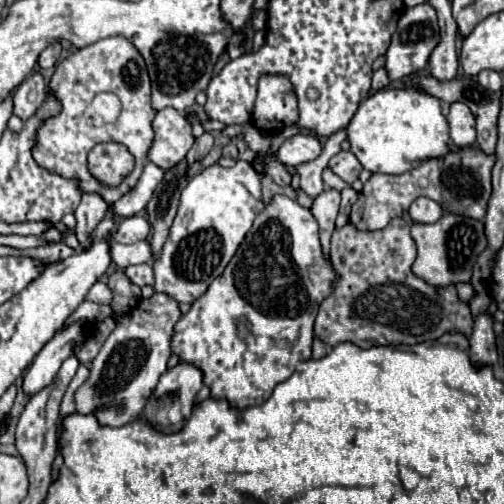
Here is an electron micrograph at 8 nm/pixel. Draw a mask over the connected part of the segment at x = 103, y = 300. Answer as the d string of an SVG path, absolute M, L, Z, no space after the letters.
M97 281L87 294L89 301L95 301L98 304L110 304L111 303L111 289L107 287L107 283L103 281Z

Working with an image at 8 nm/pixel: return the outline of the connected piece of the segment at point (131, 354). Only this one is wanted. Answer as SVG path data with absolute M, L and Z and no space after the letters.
M155 293L147 301L141 299L135 309L121 315L117 319L117 327L91 361L89 379L75 391L75 411L81 415L91 413L97 417L99 425L109 427L123 427L135 421L159 377L167 371L167 361L171 357L169 341L179 317L181 311L177 301L163 293Z

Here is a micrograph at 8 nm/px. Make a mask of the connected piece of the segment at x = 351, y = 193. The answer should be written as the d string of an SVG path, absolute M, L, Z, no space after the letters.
M345 187L341 191L341 209L339 209L339 217L337 217L337 227L345 225L349 219L347 219L347 213L351 211L351 205L353 201L357 201L357 191L353 187Z

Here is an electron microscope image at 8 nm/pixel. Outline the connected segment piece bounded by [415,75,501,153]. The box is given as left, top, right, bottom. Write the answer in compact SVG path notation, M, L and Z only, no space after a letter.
M419 77L415 85L423 87L427 93L435 95L441 101L465 103L475 119L477 119L477 145L485 153L493 153L497 145L497 119L501 109L501 93L483 89L475 79L453 79L453 81L437 81L435 77Z

